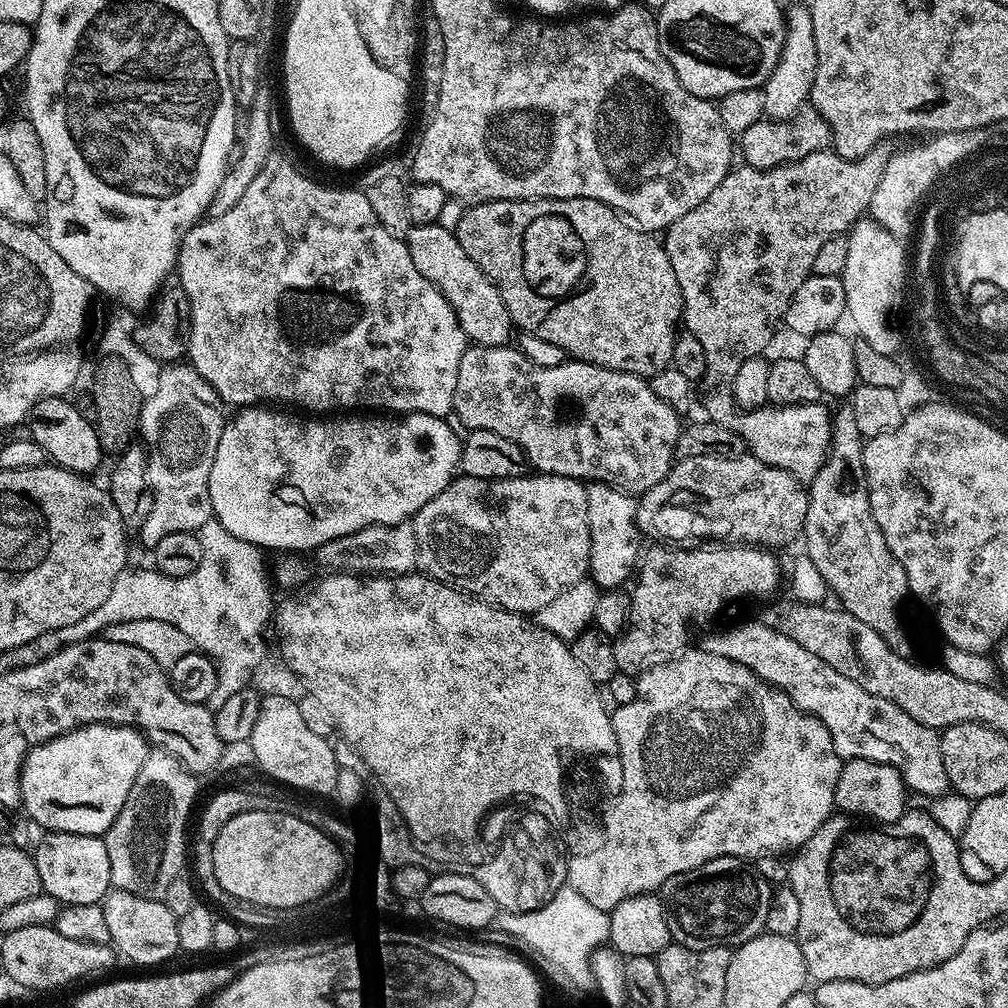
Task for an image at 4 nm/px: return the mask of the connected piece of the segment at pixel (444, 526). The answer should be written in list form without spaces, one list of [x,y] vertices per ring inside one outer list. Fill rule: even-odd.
[[[460,474],[438,498],[430,498],[416,512],[411,525],[416,535],[416,568],[423,575],[508,612],[539,614],[558,594],[589,575],[586,487],[568,476],[529,474],[509,480],[483,480]]]

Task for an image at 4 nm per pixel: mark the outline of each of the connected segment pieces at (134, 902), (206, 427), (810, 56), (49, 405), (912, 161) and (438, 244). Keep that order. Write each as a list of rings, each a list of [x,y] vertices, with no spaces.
[[[112,888],[102,901],[106,914],[106,927],[110,929],[110,944],[121,957],[136,964],[160,964],[181,951],[178,940],[177,916],[167,908],[163,900],[142,898],[121,888]]]
[[[172,362],[165,365],[159,374],[158,387],[152,396],[143,401],[138,436],[148,453],[148,486],[152,489],[152,509],[146,522],[140,527],[138,539],[148,547],[155,549],[166,534],[179,532],[199,533],[207,520],[213,519],[210,502],[210,466],[218,454],[218,442],[226,423],[225,407],[220,396],[189,363]]]
[[[796,4],[787,9],[784,17],[784,41],[782,54],[770,74],[770,78],[762,85],[764,93],[765,117],[774,120],[788,120],[797,110],[805,107],[812,95],[812,83],[818,66],[818,46],[814,46],[814,18],[811,7]]]
[[[43,396],[32,407],[26,427],[30,439],[42,446],[45,457],[53,465],[69,468],[71,472],[92,474],[100,464],[100,456],[102,457],[100,439],[93,421],[88,416],[84,417],[70,401],[71,399],[62,396]]]
[[[993,125],[986,127],[972,127],[970,130],[948,131],[933,135],[930,140],[910,150],[893,153],[884,168],[883,176],[879,180],[878,188],[871,199],[869,213],[871,219],[879,222],[886,230],[896,237],[905,239],[915,229],[915,218],[918,214],[916,206],[932,184],[952,166],[960,163],[976,153],[996,132]]]
[[[417,224],[408,231],[406,243],[418,274],[432,283],[450,302],[465,336],[472,344],[505,346],[514,333],[514,325],[502,302],[500,291],[471,258],[462,250],[455,232],[446,230],[441,224]]]

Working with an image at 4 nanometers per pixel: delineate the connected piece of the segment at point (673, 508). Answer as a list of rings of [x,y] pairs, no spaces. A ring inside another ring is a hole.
[[[750,454],[734,458],[685,456],[673,463],[658,486],[639,497],[636,524],[647,539],[649,536],[652,540],[668,540],[664,542],[672,546],[681,542],[727,542],[732,546],[767,546],[777,550],[803,533],[807,509],[808,493],[801,481]]]

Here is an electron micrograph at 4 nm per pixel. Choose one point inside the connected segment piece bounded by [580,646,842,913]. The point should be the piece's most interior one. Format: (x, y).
(717, 762)

